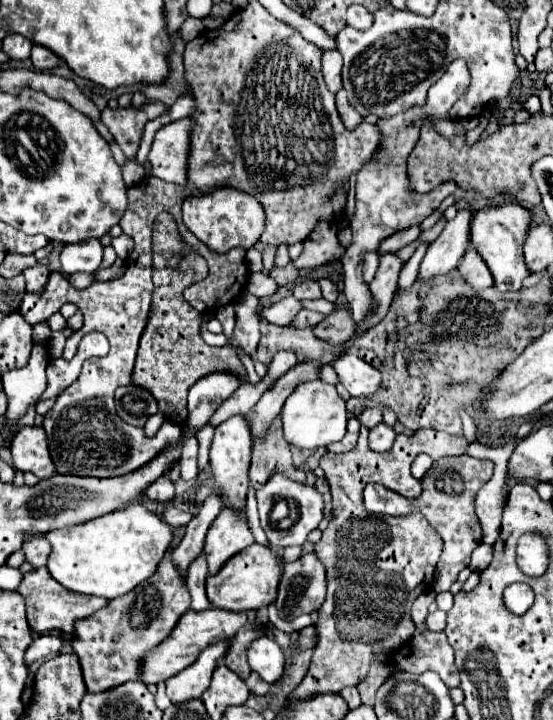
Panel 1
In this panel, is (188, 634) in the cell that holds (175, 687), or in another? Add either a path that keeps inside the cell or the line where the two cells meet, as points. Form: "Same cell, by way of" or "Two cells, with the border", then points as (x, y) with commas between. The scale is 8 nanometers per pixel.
Two cells, with the border (165, 681), (181, 673), (188, 666), (194, 665), (194, 662), (198, 661), (198, 656), (205, 649), (209, 649), (211, 645), (228, 641)

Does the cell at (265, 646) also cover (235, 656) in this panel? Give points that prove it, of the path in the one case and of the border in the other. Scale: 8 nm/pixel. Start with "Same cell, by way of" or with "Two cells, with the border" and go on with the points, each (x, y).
Two cells, with the border (251, 671), (250, 665), (247, 661), (247, 647), (250, 647), (250, 644), (256, 638), (259, 638), (259, 635), (261, 633)

